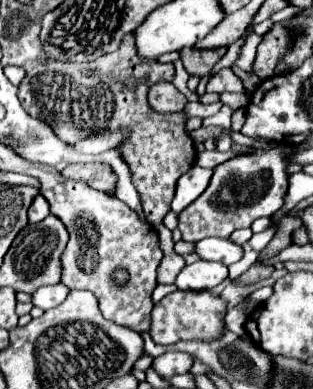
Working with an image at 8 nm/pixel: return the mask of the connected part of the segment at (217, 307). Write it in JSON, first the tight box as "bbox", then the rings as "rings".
{"bbox":[150,290,226,344],"rings":[[[176,290],[164,296],[152,310],[150,334],[156,344],[174,344],[178,340],[214,340],[222,334],[224,328],[226,302],[210,292],[184,292]]]}

